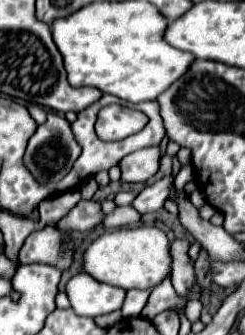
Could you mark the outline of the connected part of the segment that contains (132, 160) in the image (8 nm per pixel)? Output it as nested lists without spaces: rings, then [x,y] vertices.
[[[158,146],[136,150],[134,154],[128,154],[126,158],[122,158],[120,162],[124,182],[146,182],[158,172],[158,168],[160,168],[160,148]]]

